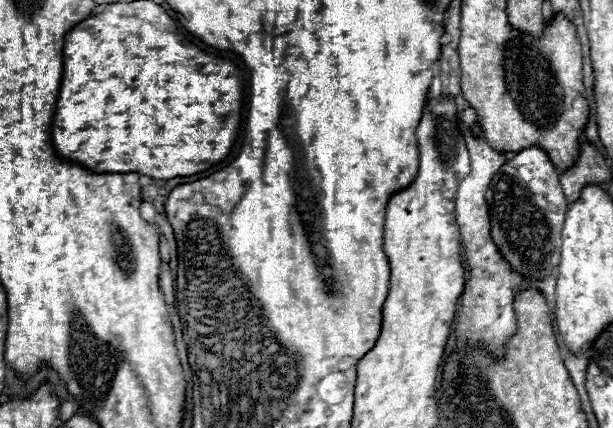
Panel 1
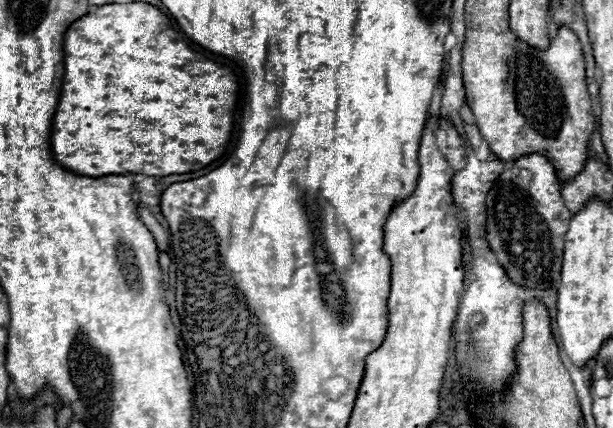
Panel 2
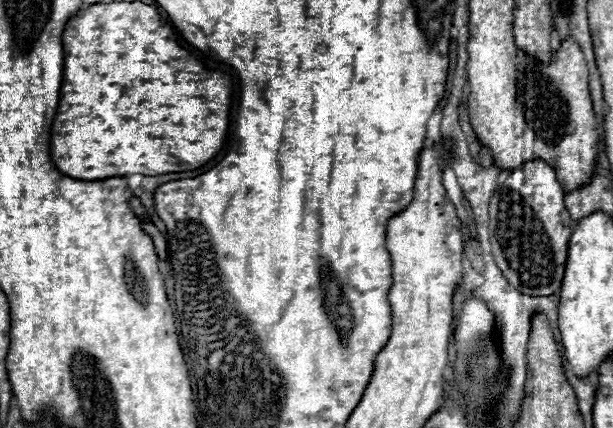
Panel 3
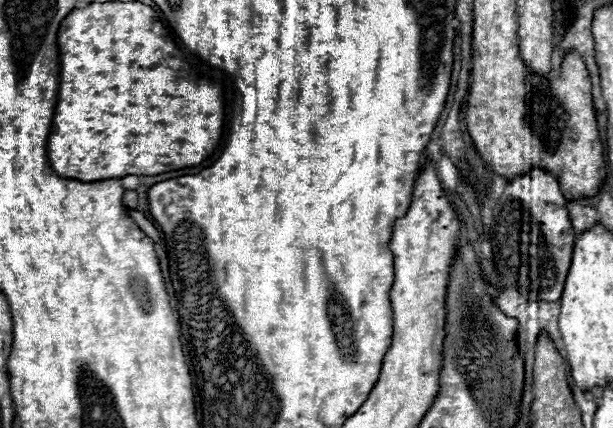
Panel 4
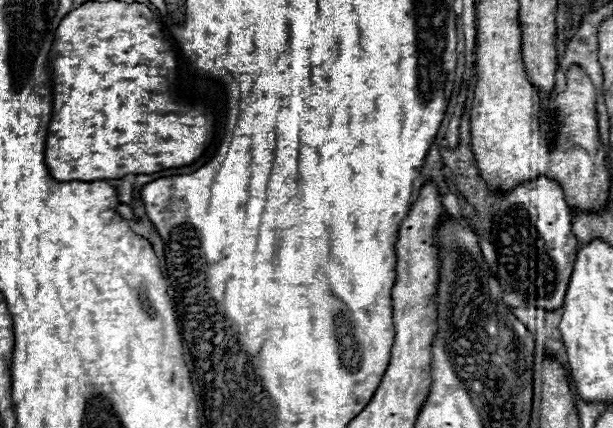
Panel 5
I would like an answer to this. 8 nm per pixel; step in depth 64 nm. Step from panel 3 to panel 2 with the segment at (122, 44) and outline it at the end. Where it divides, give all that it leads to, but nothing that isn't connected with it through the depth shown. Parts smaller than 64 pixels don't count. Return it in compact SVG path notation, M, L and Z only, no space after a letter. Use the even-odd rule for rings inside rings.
M128 2L128 4L104 4L98 6L94 12L72 22L64 34L64 80L60 90L58 108L52 120L52 152L56 162L80 176L100 178L110 174L144 174L144 176L168 176L168 174L186 174L196 172L208 166L212 160L220 158L228 146L234 114L238 102L238 78L230 68L218 66L212 60L206 60L202 54L194 52L182 38L182 34L172 26L166 14L162 14L156 6L146 2Z

